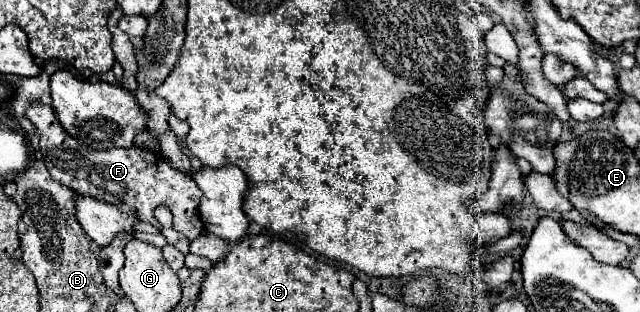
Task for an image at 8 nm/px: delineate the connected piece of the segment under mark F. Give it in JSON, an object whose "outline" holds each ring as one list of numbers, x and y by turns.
{"outline":[[31,102,29,112,25,112,25,118,29,118,31,124,39,130,41,134,39,148,43,152,47,170,59,184,71,188,77,194,91,196,97,200,113,204,125,202,137,212,139,220,153,224,157,230,161,230,161,224,153,216,153,210,157,206,167,206,173,214,173,230,185,234,189,242,193,242,203,232,203,222,197,214,197,206,203,196,201,188,195,184,191,176,175,170,169,162,165,162,161,154,153,154,137,146,93,150,85,144,79,144,59,126,51,106,43,102]]}

